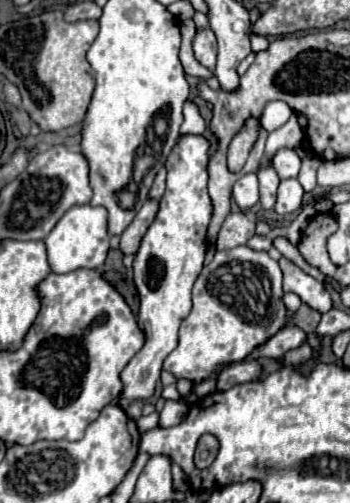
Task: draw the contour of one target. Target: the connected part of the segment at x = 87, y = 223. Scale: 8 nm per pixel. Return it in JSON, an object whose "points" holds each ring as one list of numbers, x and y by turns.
{"points":[[77,205,71,207,53,227,53,231,45,237,49,265,54,273,69,273,79,267,99,269,105,263,109,251,109,235,107,235,107,211,103,207,93,205]]}

